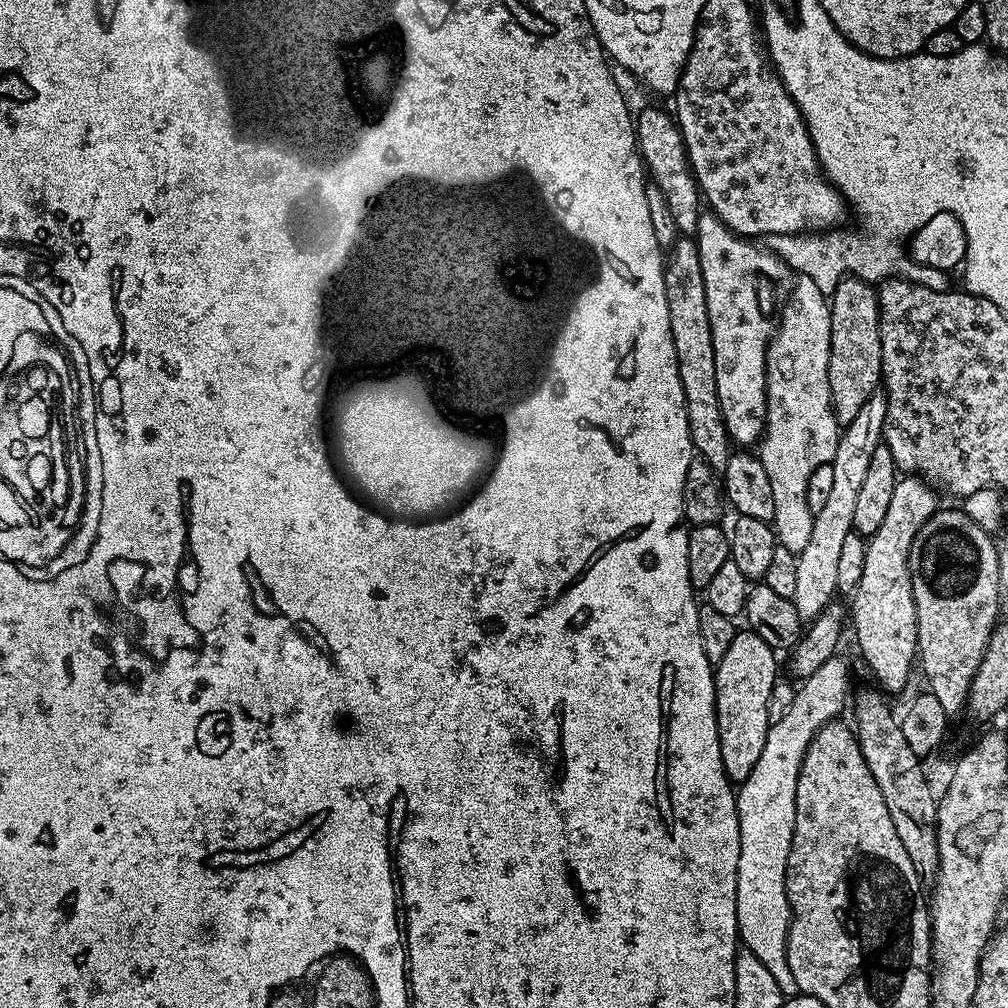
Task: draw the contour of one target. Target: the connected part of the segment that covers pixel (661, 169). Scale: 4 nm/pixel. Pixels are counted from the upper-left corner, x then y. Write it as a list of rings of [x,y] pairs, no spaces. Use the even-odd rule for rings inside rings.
[[[644,108],[640,113],[635,113],[634,127],[641,161],[651,183],[656,184],[658,190],[662,190],[666,206],[670,206],[670,215],[674,218],[677,233],[695,233],[702,211],[702,193],[695,176],[692,175],[692,166],[688,162],[688,148],[684,144],[684,136],[680,133],[675,115],[671,111],[663,112],[660,108]]]

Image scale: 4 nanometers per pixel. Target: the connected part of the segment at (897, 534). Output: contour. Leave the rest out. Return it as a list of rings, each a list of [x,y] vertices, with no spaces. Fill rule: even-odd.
[[[904,474],[899,477],[894,486],[894,494],[890,498],[890,510],[886,510],[886,519],[882,522],[882,526],[878,526],[878,530],[867,541],[868,549],[866,550],[866,566],[862,569],[862,582],[858,586],[858,590],[851,597],[850,603],[850,624],[856,627],[856,644],[860,647],[862,655],[868,659],[868,668],[876,675],[876,680],[883,688],[885,693],[900,692],[908,684],[908,675],[911,674],[912,668],[914,672],[914,661],[918,656],[918,649],[916,647],[916,607],[914,606],[914,594],[912,593],[912,571],[908,565],[908,559],[910,558],[910,546],[914,542],[914,538],[918,534],[918,530],[922,530],[922,526],[926,526],[926,522],[933,514],[938,510],[938,503],[936,504],[936,496],[938,497],[937,489],[933,488],[927,480],[914,476],[911,474]]]

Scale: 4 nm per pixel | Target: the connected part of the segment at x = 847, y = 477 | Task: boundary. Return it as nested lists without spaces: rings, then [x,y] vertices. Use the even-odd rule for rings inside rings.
[[[878,390],[868,399],[866,406],[858,410],[854,422],[843,425],[838,450],[832,459],[834,466],[834,479],[827,501],[822,505],[822,510],[814,513],[814,530],[810,534],[810,542],[806,550],[798,553],[796,565],[798,575],[796,588],[791,600],[798,610],[801,621],[811,622],[833,603],[837,595],[838,562],[840,561],[842,545],[846,534],[854,531],[854,509],[858,493],[870,467],[870,458],[874,450],[884,438],[884,423],[886,422],[886,402],[888,397],[883,391]]]

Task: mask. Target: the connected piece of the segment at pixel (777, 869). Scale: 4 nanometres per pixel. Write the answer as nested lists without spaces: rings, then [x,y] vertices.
[[[837,654],[824,663],[819,670],[814,670],[810,678],[799,681],[794,702],[790,702],[790,710],[786,710],[781,720],[769,724],[766,734],[766,746],[762,746],[762,754],[754,770],[750,770],[750,778],[739,785],[736,792],[736,809],[738,810],[738,826],[740,827],[740,853],[738,854],[738,882],[736,883],[736,930],[738,940],[743,947],[750,950],[761,960],[762,966],[770,970],[774,982],[784,991],[785,997],[797,995],[794,974],[788,961],[788,931],[792,925],[792,907],[786,894],[786,866],[792,849],[794,838],[794,822],[796,821],[796,791],[798,790],[798,774],[802,770],[802,758],[806,758],[806,750],[818,734],[818,730],[829,720],[839,717],[844,703],[849,703],[848,676],[844,673],[843,655]]]

